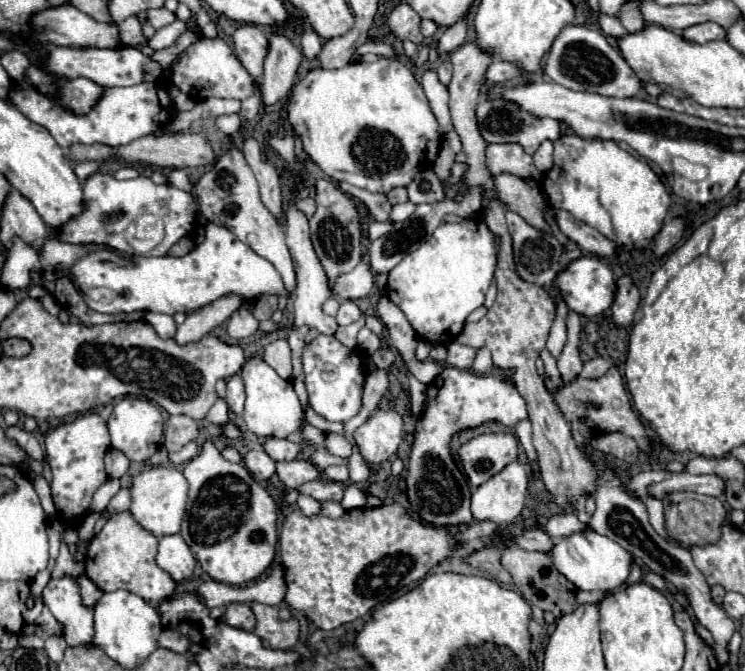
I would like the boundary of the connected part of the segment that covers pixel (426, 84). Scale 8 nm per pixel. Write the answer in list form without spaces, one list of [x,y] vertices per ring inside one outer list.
[[[426,69],[422,73],[422,89],[428,97],[430,109],[438,121],[438,131],[448,133],[452,131],[450,111],[448,111],[448,87],[438,79],[438,73],[434,69]]]

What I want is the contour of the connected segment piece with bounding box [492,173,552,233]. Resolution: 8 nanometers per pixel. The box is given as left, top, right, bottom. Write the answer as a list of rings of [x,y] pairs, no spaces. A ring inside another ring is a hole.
[[[502,173],[494,179],[492,191],[494,191],[496,199],[508,211],[518,213],[524,221],[528,221],[538,231],[552,233],[552,229],[546,223],[544,213],[542,213],[548,203],[546,203],[546,197],[544,197],[540,187],[534,187],[520,177],[510,177],[510,175]]]

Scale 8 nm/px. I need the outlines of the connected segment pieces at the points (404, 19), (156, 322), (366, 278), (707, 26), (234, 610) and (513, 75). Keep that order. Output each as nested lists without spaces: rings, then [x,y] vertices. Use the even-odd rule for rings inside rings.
[[[400,3],[398,7],[394,7],[384,23],[384,27],[390,29],[396,39],[400,39],[400,41],[408,39],[408,41],[420,45],[420,43],[424,43],[424,37],[422,37],[418,25],[420,25],[418,13],[414,13],[414,9],[410,9],[410,5],[406,5],[406,3]]]
[[[146,313],[146,315],[144,315],[144,321],[148,321],[162,339],[170,339],[170,337],[174,337],[174,333],[176,333],[176,321],[174,321],[172,315]]]
[[[360,261],[352,271],[342,273],[334,281],[334,297],[340,301],[356,301],[360,297],[366,297],[374,285],[374,275],[370,267]]]
[[[700,23],[700,25],[692,25],[692,27],[684,29],[682,37],[686,41],[694,41],[694,43],[708,43],[714,39],[724,39],[726,31],[714,23]]]
[[[232,603],[226,607],[224,613],[224,621],[236,629],[244,629],[244,631],[254,631],[256,627],[256,617],[252,613],[252,609],[248,605],[240,605],[240,603]]]
[[[494,59],[486,71],[486,83],[488,85],[498,85],[506,81],[516,81],[520,77],[520,69],[516,65],[510,65],[506,61]]]

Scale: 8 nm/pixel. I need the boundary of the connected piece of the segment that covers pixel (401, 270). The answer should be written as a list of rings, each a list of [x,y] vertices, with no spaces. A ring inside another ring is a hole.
[[[480,215],[460,223],[442,223],[424,245],[408,253],[390,271],[386,295],[400,307],[422,339],[432,345],[448,345],[462,331],[466,317],[484,305],[484,295],[494,279],[496,259],[498,237]]]

